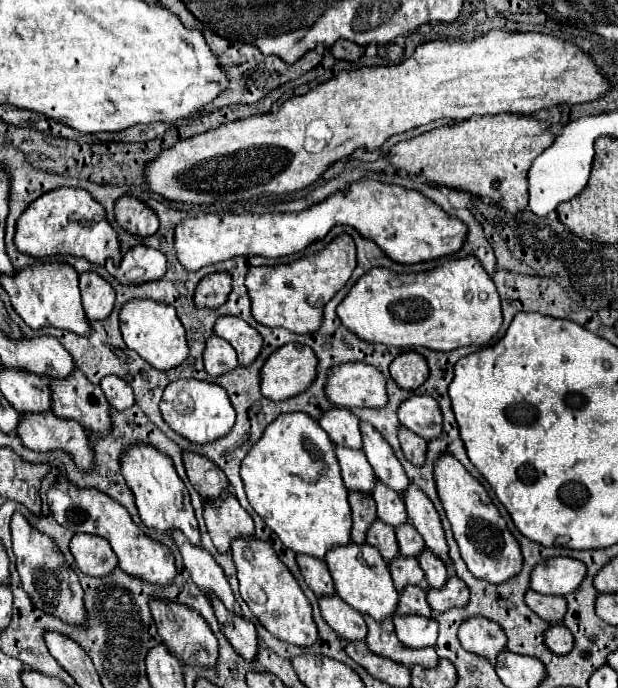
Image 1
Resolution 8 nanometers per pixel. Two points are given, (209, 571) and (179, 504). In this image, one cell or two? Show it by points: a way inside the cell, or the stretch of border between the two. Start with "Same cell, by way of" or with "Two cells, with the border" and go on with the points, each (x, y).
Two cells, with the border (172, 534), (174, 530), (178, 530), (178, 532), (183, 532), (193, 545), (203, 546)

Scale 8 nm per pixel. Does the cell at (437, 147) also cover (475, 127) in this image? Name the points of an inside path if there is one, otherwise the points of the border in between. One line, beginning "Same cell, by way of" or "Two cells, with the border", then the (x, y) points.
Same cell, by way of (448, 136)

